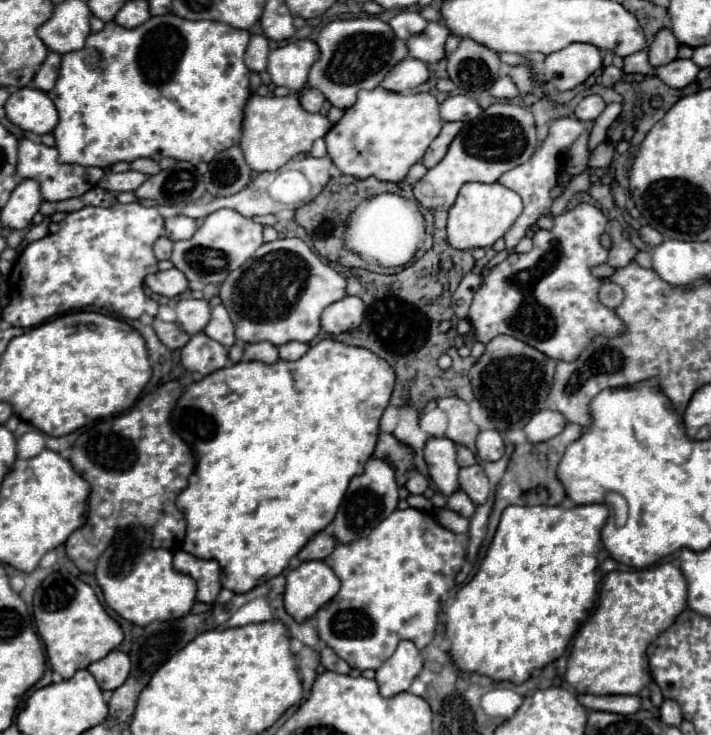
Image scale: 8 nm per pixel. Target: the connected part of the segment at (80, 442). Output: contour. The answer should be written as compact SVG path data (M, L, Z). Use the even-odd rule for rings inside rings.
M176 380L166 382L158 386L156 392L148 392L132 410L98 420L86 426L78 436L70 462L76 472L88 480L92 494L88 500L88 520L68 536L66 554L82 572L94 572L98 556L122 526L146 526L154 532L154 546L158 548L164 546L174 552L182 546L186 520L174 502L182 488L186 488L196 460L190 446L168 424L170 408L174 408L174 400L178 400L180 394L182 386ZM102 502L114 504L114 512L110 516L98 514L98 506Z

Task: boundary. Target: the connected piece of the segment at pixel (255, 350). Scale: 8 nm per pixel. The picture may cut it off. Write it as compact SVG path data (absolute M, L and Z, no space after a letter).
M254 342L254 344L246 344L244 346L244 356L242 360L258 360L258 362L266 362L272 364L278 360L278 350L274 344L270 342Z

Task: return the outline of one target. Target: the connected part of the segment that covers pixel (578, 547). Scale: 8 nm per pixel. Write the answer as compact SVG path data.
M584 504L584 506L572 506L572 508L564 508L564 506L508 506L502 512L500 524L496 528L494 540L488 548L488 554L478 570L478 574L458 590L456 598L444 604L444 612L446 612L446 638L450 640L450 654L454 658L454 662L458 664L458 668L462 668L464 672L478 672L484 674L488 678L492 678L494 682L500 680L508 680L514 684L522 684L530 678L532 670L540 670L546 664L554 662L556 658L560 658L568 646L568 642L572 640L572 636L576 634L578 626L586 620L588 612L594 608L597 598L598 582L600 582L600 572L598 572L598 551L601 548L601 530L604 528L604 522L608 518L608 508L606 504Z

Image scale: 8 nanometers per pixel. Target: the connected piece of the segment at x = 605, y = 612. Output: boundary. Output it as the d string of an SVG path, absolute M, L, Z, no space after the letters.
M672 563L606 574L596 612L582 624L568 656L566 682L578 694L638 694L650 682L646 648L686 608L686 580Z

